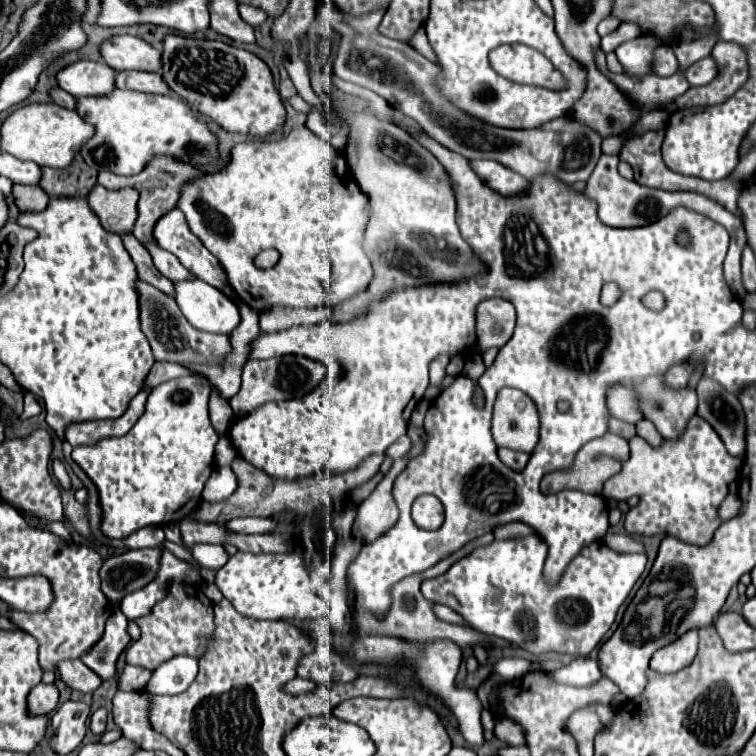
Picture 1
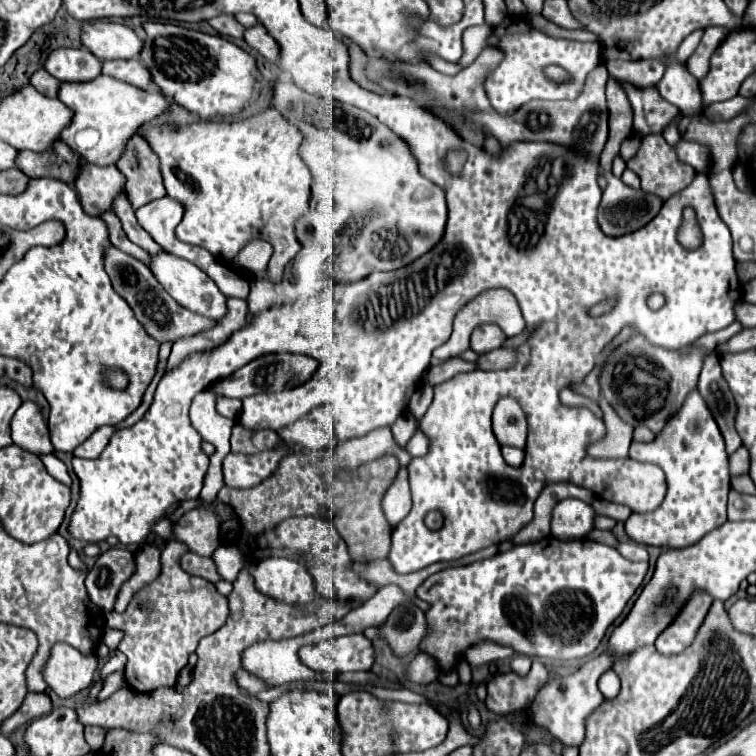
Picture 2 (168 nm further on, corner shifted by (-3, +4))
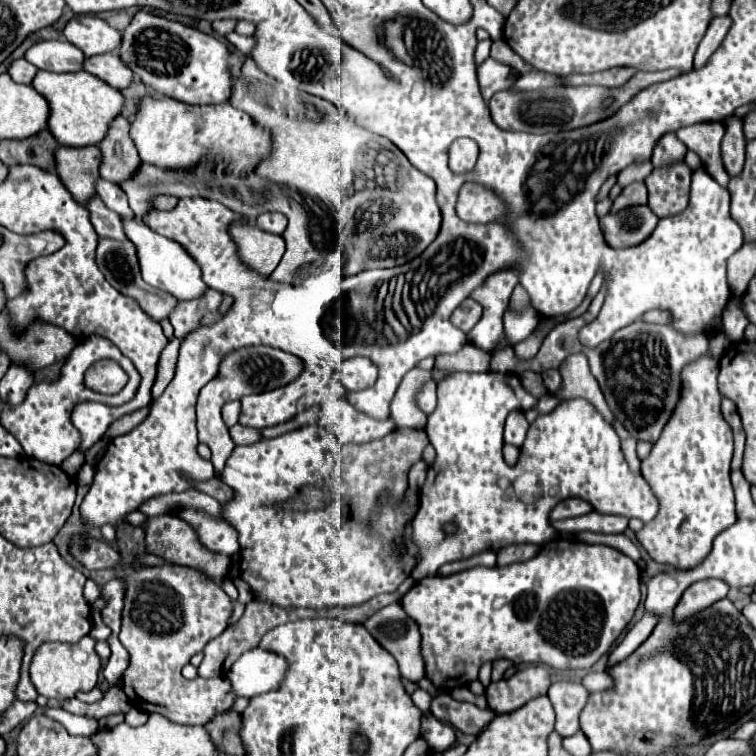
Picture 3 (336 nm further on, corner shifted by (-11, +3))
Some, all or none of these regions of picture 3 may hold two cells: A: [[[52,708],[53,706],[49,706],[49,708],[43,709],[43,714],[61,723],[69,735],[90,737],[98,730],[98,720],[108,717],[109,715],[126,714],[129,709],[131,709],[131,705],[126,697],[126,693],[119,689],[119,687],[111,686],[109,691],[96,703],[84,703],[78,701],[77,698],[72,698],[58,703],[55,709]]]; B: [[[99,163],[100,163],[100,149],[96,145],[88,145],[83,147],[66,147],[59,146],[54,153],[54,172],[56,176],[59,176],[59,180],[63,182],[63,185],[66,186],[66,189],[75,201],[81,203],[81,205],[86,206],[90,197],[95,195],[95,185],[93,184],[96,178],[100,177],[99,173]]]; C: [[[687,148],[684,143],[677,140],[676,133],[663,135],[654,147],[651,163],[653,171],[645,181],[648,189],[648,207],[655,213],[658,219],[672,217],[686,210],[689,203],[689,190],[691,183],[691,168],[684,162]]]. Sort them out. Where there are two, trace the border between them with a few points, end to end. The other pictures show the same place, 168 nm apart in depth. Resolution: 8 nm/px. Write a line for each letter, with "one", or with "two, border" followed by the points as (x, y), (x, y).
A: two, border (58, 706), (75, 715), (89, 716), (97, 720)
B: one
C: two, border (683, 162), (668, 165), (653, 168)

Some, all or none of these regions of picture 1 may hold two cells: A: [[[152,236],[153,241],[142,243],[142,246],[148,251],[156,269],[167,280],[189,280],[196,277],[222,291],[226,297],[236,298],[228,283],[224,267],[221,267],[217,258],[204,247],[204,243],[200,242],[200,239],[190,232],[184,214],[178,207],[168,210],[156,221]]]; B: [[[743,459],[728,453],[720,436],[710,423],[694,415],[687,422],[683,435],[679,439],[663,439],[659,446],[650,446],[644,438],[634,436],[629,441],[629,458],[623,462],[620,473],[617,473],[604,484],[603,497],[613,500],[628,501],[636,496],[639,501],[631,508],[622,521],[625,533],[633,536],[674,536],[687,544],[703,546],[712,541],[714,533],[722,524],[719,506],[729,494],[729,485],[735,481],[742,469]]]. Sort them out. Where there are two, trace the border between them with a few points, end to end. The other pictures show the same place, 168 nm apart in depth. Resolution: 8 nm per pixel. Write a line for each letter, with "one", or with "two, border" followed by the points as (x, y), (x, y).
A: two, border (153, 241), (169, 251), (195, 276)
B: one

